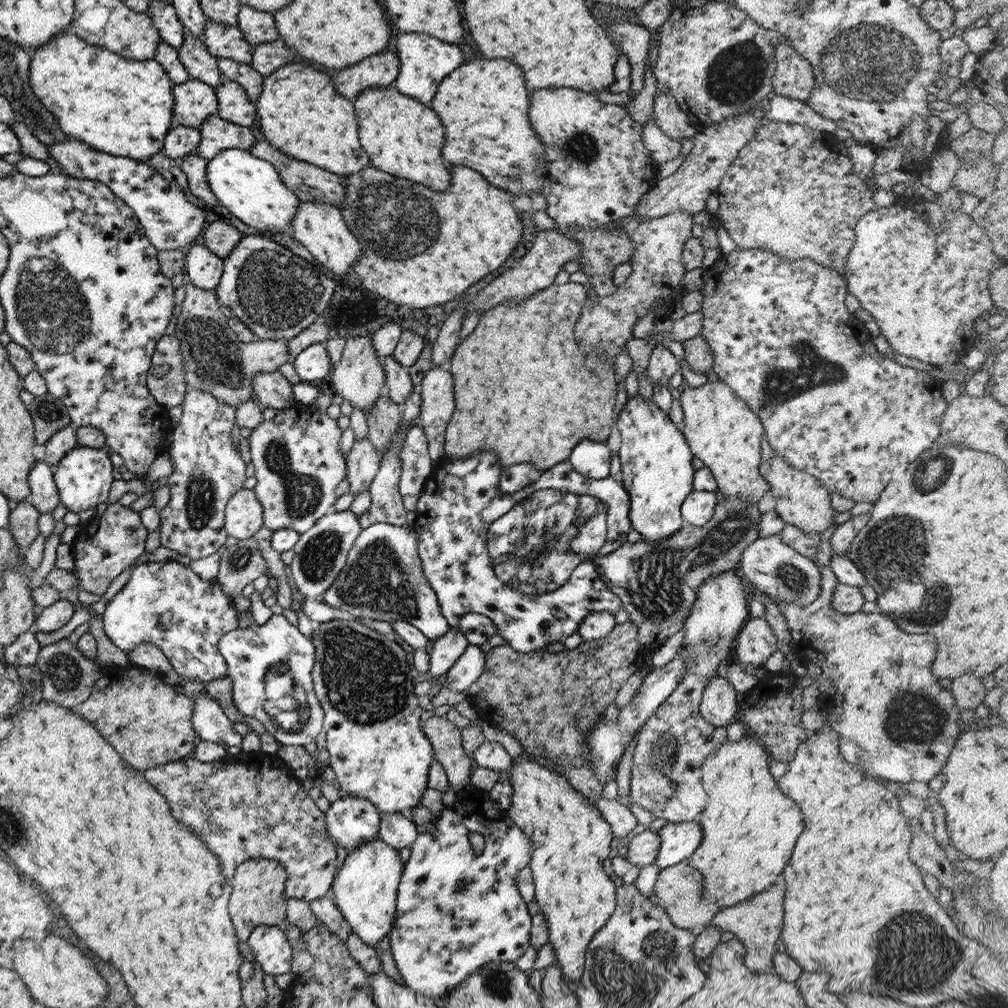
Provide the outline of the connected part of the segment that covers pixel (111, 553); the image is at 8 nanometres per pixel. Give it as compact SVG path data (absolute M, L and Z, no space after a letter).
M118 501L108 502L99 518L86 524L85 532L80 532L81 539L70 550L75 564L72 573L79 580L79 590L97 596L105 593L111 580L143 554L147 533L138 512L119 505Z

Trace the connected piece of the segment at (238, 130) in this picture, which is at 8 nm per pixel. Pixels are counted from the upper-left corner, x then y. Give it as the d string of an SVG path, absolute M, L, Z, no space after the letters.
M216 114L207 116L197 129L200 132L200 140L194 154L205 161L211 160L215 154L219 154L223 150L249 152L251 146L256 142L249 127L226 122L218 118Z

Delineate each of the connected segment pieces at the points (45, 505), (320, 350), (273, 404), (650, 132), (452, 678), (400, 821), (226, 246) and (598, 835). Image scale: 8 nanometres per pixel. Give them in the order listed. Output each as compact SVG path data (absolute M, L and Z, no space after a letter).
M41 460L35 461L29 469L29 494L25 500L30 502L39 514L51 513L60 503L53 473L53 466Z
M324 343L312 344L296 354L290 361L300 381L317 383L330 373L330 362Z
M279 372L255 373L251 379L253 399L267 408L281 410L294 403L292 384Z
M653 116L649 117L647 124L642 126L641 138L645 149L656 164L671 161L680 154L681 145L679 142L673 142L671 137L668 137L653 122Z
M467 645L453 666L443 675L440 683L453 692L465 692L482 673L484 653L478 645Z
M401 813L379 815L378 839L395 850L408 847L418 836L416 825L407 815Z
M221 221L212 222L201 231L198 243L222 259L227 258L231 249L243 236L233 226Z
M523 751L522 755L511 758L508 782L512 788L511 801L505 810L513 821L532 842L532 853L527 867L534 882L534 898L547 921L548 942L555 953L555 963L569 987L576 986L584 969L584 954L593 935L607 922L615 908L613 882L603 870L603 860L609 854L611 829L597 807L581 795L565 777L548 767L541 766Z

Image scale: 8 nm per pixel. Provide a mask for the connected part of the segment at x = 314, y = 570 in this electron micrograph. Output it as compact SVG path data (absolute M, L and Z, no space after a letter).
M349 509L345 511L329 511L325 513L315 524L299 535L298 541L292 548L294 556L291 564L288 565L296 592L304 598L315 598L323 600L325 590L337 578L340 570L346 562L346 555L351 548L353 541L360 533L361 526Z

